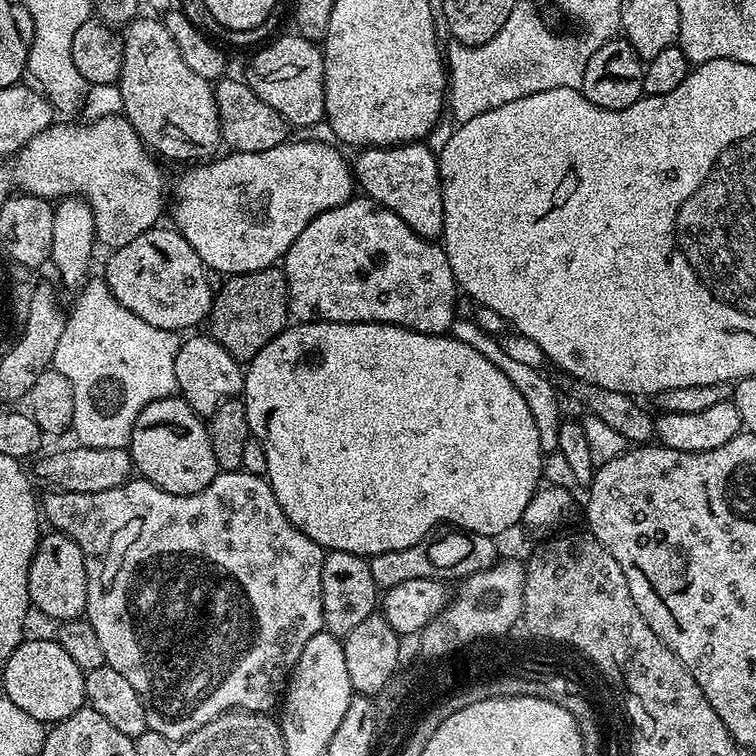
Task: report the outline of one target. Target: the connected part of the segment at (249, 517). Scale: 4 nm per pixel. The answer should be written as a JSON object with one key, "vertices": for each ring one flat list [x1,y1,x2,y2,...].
{"vertices":[[243,470,234,472,217,471,216,476,210,482,210,486,206,486,206,490,202,490,193,496,175,496,166,490,162,490,158,486,154,486,143,478,129,479,128,483,120,484,116,488,110,490,102,490,101,492,61,492,59,490,49,491,49,496,44,500,44,512,42,508,42,516,52,523,51,527,55,531,60,532,64,536,70,537,73,542,82,550,84,561,86,562,86,619,90,622,90,626,94,626,94,630,98,633,98,639,102,641,102,654,104,655,104,663,109,664,114,670,118,670,118,674,122,674,130,681,130,686,134,686,134,690,138,690,138,694,144,703,146,710,146,718,148,719,149,729,158,734,169,738,180,738,185,735,186,727,180,720,187,718,191,712,197,712,201,721,212,720,222,712,230,712,233,710,243,710,245,712,263,712,271,713,272,707,277,707,278,701,281,699,282,693,285,691,289,676,295,668,298,658,302,654,302,650,306,646,306,642,310,642,310,638,322,631,324,627,323,620,323,600,322,600,322,568,325,555,325,549,319,544,313,542,309,536,302,534,302,530,298,530,290,522,290,518,286,518,286,514,282,510,282,506,278,506,278,498,274,498,274,490,269,486,267,479,263,476,255,476]]}

